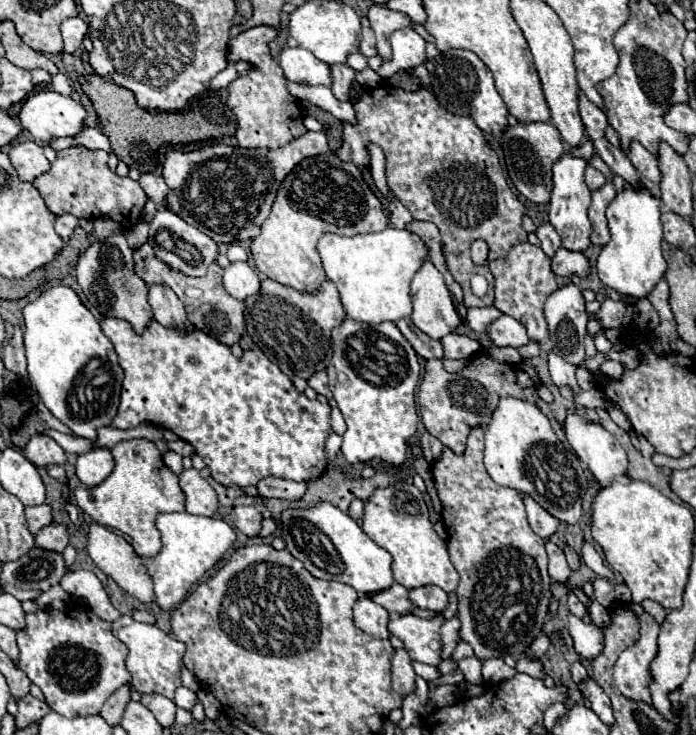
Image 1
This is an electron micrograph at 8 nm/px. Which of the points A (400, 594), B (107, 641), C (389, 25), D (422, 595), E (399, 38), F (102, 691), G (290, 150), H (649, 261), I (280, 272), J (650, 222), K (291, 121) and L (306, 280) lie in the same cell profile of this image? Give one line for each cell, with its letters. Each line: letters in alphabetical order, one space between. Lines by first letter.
A
B F
C
D
E
G
H J
I L
K

